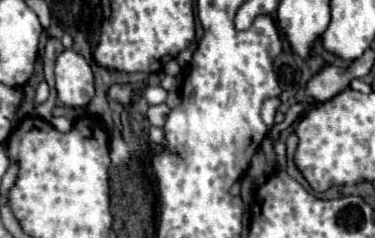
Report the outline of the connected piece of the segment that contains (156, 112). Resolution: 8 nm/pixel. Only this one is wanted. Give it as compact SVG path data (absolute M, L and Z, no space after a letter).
M157 104L157 106L151 106L149 112L147 112L147 120L151 122L151 126L163 126L165 124L165 118L169 116L169 106L167 104Z

